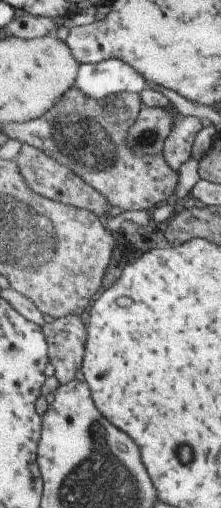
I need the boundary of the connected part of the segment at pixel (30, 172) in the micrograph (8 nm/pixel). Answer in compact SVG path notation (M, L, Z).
M22 143L22 148L16 158L19 174L33 192L36 192L43 198L48 198L64 205L85 209L96 214L100 219L106 219L108 212L112 207L104 196L101 196L92 186L89 186L79 178L66 165L58 163L54 158L46 155L43 151L36 149L32 145Z

